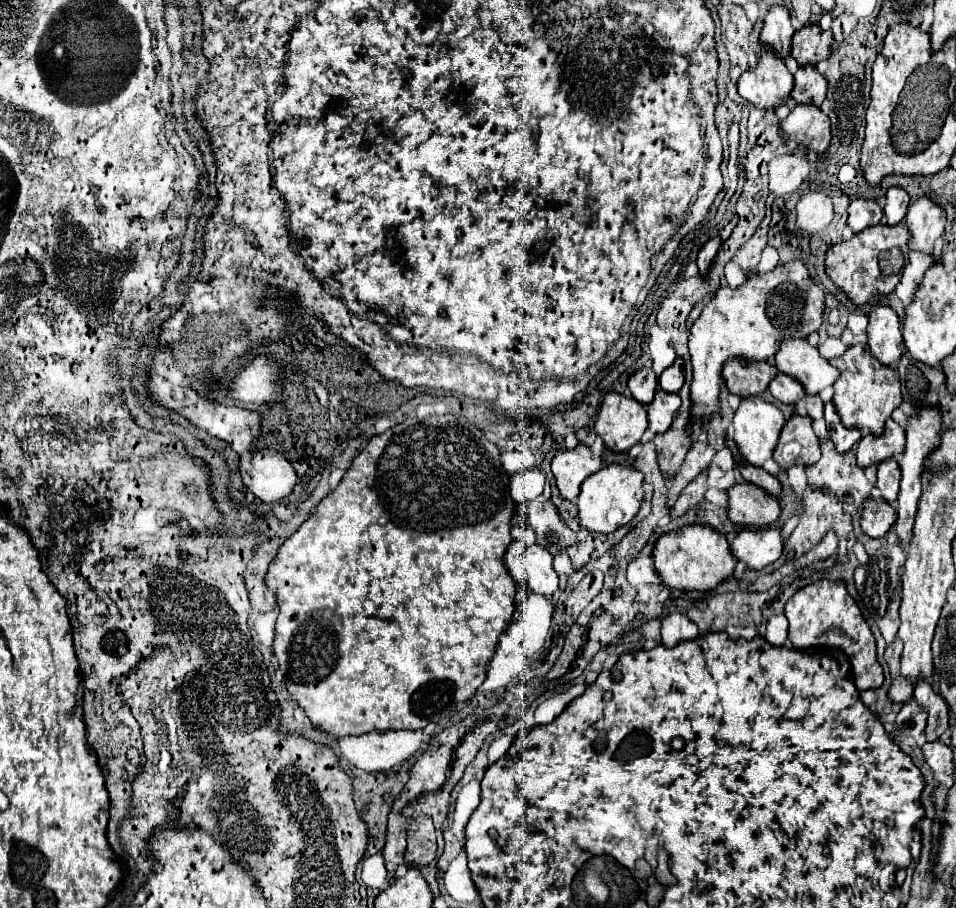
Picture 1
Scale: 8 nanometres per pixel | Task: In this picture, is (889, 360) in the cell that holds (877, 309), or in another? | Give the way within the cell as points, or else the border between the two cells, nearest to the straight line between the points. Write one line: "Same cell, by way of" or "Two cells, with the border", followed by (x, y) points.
Same cell, by way of (892, 324)

